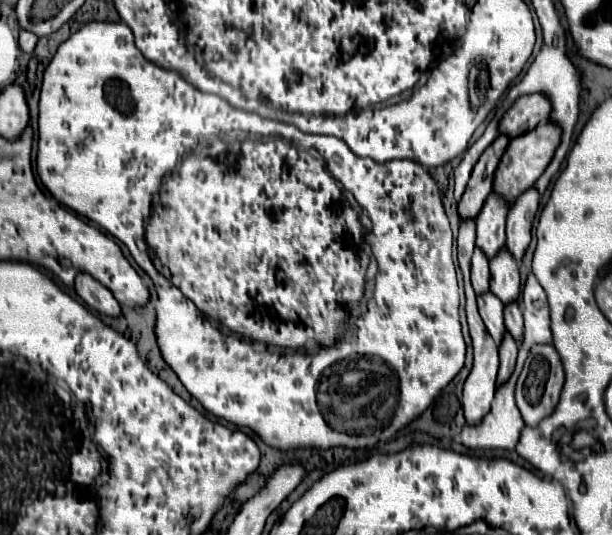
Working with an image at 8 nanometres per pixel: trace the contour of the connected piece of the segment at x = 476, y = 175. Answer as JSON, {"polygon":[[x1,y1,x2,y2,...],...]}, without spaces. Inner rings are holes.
{"polygon":[[499,135,479,157,473,173,471,173,471,181,467,185,467,191,463,193,461,201,459,201,459,215,467,217,467,219,475,219,479,209,483,207,487,195,493,189,493,173,509,145,511,137,507,135]]}

